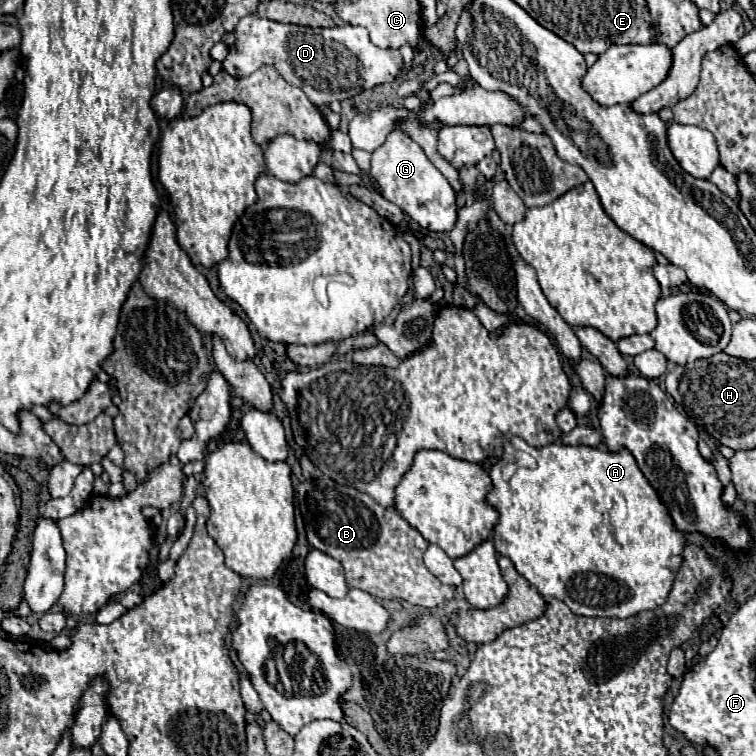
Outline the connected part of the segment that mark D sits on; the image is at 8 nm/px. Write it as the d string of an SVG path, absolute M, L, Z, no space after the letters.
M249 14L235 26L235 44L229 48L227 58L223 60L223 68L233 78L243 78L253 74L263 64L271 64L277 68L277 72L291 84L301 88L307 98L317 104L319 96L323 92L331 92L335 100L345 100L351 96L357 96L361 90L369 90L377 84L393 82L397 74L401 72L403 58L399 50L381 50L369 40L369 32L361 26L333 26L333 28L309 28L309 26L297 26L297 24L281 24L267 18L261 18L257 14Z

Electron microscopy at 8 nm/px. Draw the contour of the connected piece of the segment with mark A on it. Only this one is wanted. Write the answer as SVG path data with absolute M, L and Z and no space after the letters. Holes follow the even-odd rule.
M521 438L505 444L503 458L491 468L493 490L489 504L499 510L499 524L491 532L495 550L509 556L517 572L525 576L545 598L565 602L579 616L627 618L641 610L661 606L681 568L685 534L673 528L673 520L655 488L645 480L629 450L609 452L591 446L549 444L533 448ZM515 452L527 452L537 460L537 468L519 466L509 480L503 480L503 466L511 464Z

